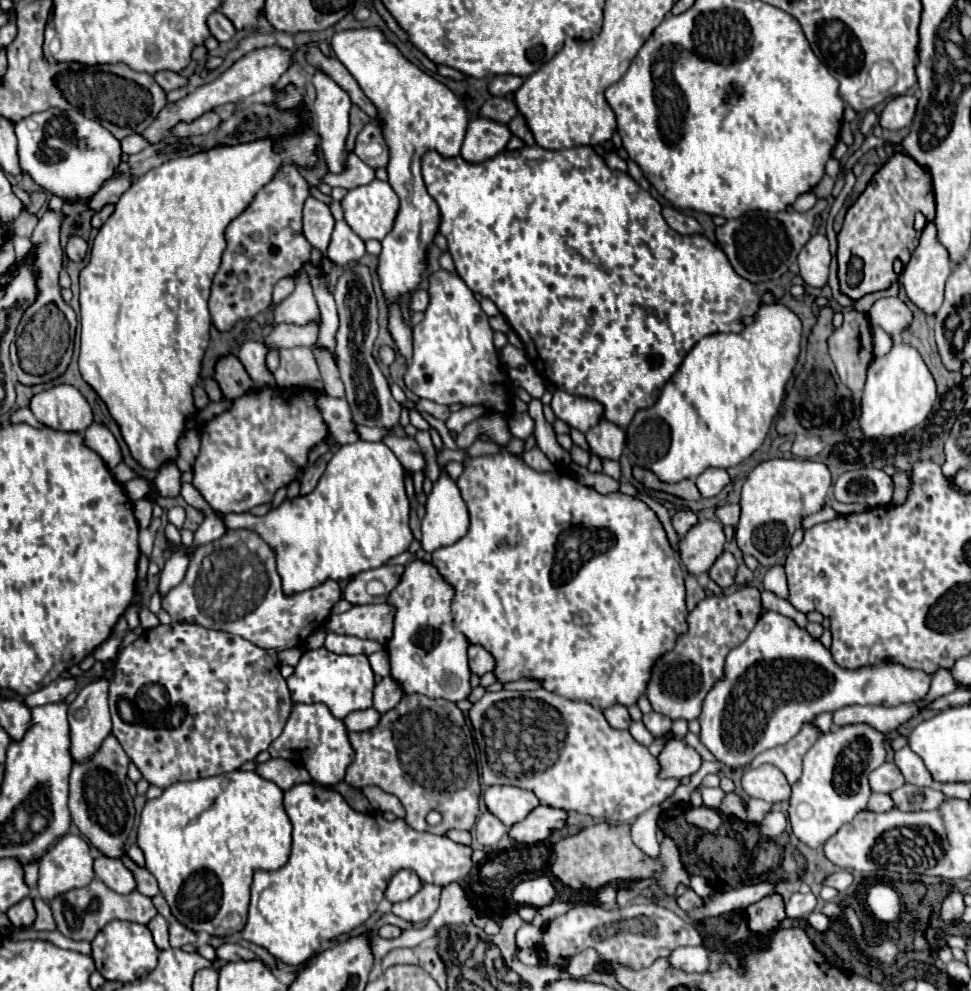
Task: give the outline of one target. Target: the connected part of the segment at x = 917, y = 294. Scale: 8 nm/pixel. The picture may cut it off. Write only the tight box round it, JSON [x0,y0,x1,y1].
[901,224,951,314]

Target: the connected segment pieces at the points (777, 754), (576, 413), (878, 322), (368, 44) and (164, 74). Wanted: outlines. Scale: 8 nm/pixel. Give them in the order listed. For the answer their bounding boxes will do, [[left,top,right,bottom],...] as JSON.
[[751,724,819,784],[551,390,605,432],[869,298,913,338],[331,28,469,298],[155,70,187,90]]

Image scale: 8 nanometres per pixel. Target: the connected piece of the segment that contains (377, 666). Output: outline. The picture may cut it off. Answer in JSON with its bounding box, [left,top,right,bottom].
[368,649,390,677]

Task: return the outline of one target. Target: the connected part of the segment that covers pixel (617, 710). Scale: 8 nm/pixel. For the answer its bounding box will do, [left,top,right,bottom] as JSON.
[603,704,631,728]

